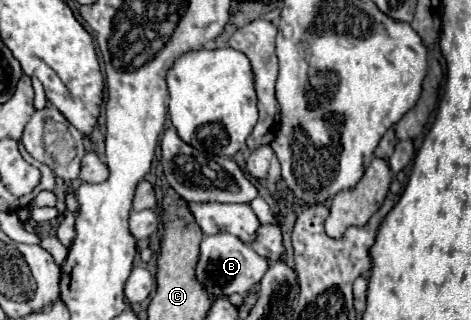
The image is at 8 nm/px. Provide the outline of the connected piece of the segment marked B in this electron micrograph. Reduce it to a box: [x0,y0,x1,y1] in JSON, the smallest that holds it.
[196,232,268,298]

